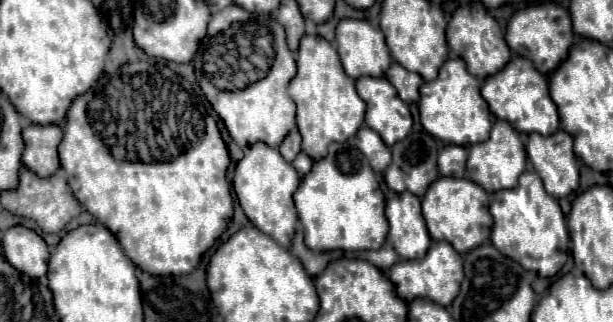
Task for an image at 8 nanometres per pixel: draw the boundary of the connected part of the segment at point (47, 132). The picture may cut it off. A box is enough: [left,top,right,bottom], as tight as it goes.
[23,124,61,178]

